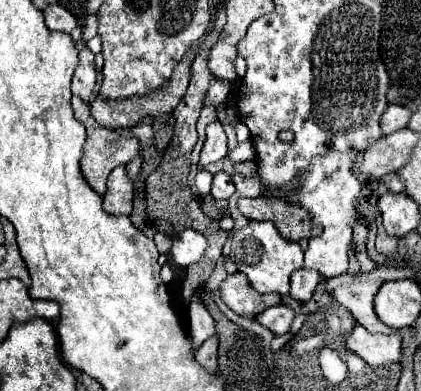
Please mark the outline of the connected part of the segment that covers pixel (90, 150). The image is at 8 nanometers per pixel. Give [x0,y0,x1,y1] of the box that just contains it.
[72,97,138,195]

